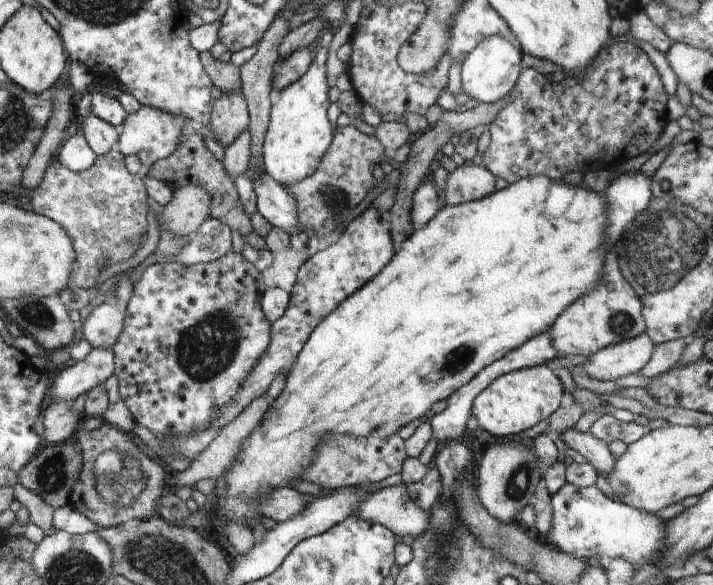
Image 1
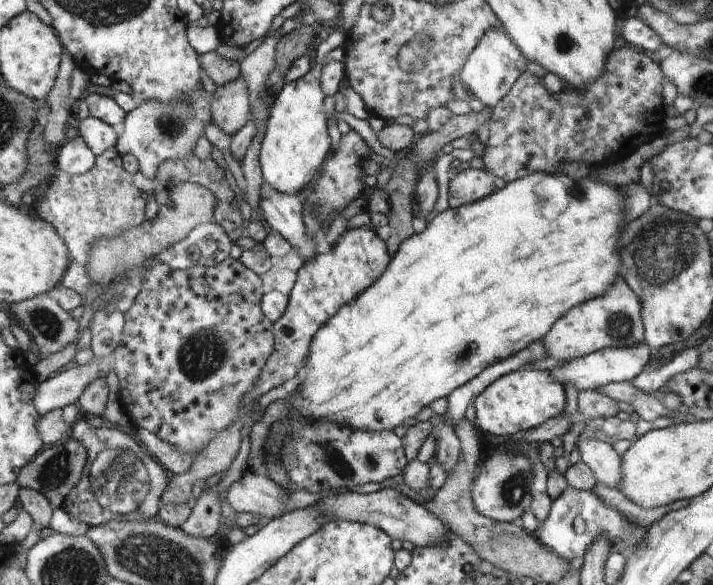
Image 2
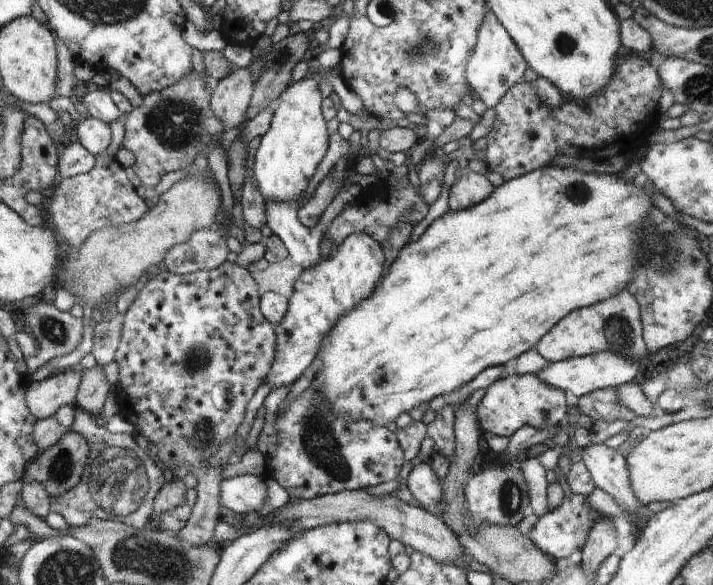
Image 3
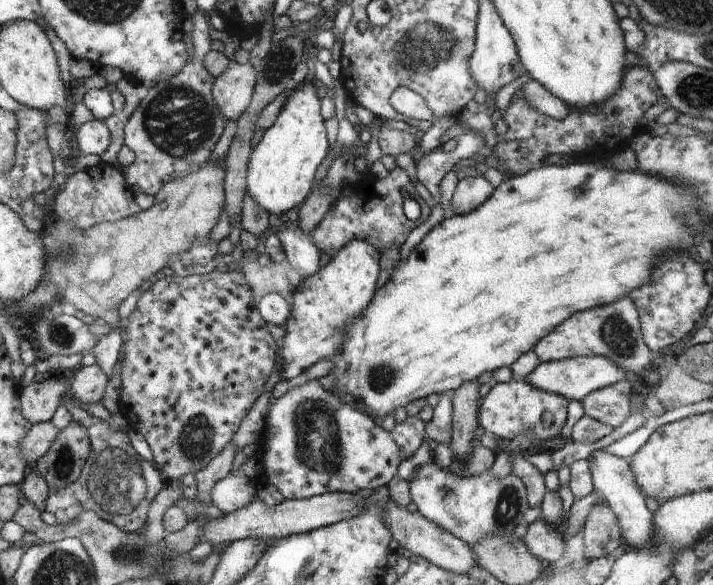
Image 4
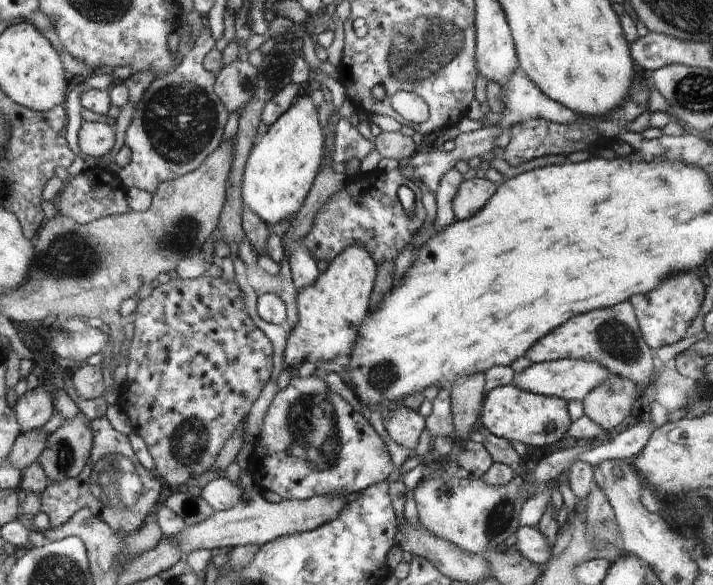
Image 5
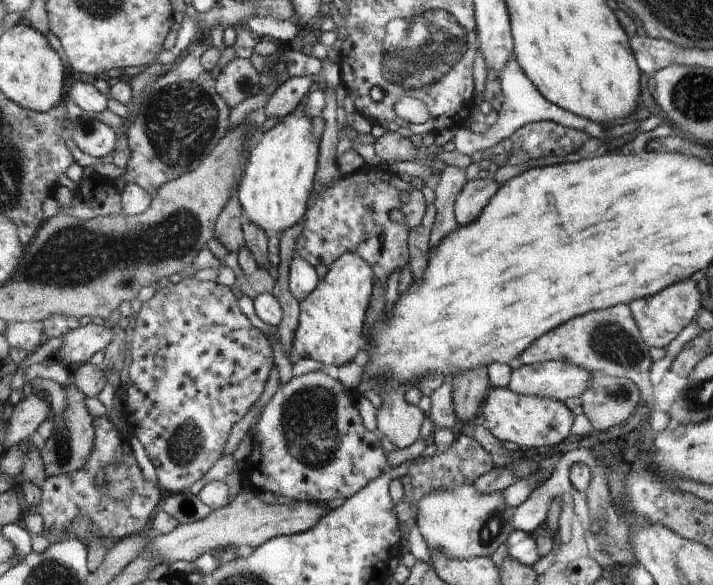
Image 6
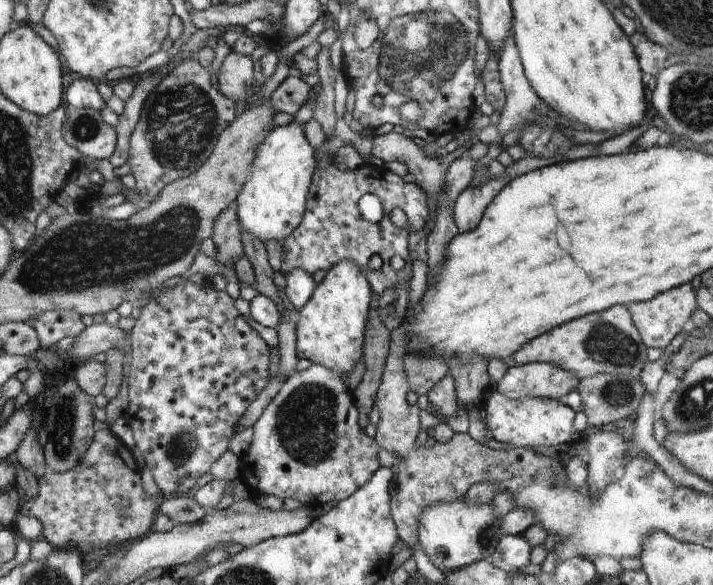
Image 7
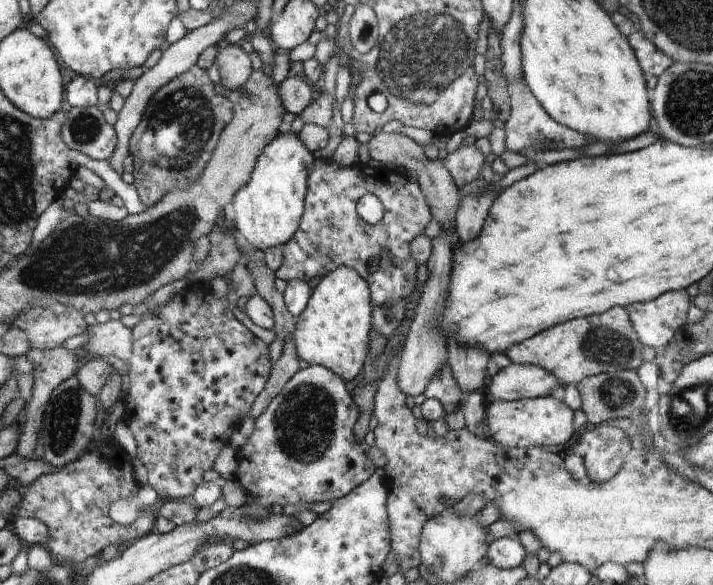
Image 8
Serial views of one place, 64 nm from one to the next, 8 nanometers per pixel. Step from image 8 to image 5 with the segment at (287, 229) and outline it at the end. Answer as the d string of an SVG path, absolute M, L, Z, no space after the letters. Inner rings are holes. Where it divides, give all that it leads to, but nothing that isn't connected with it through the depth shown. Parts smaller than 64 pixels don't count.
M310 88L270 126L252 147L245 164L242 202L245 208L254 210L266 225L278 224L300 212L324 156L324 134L309 93Z

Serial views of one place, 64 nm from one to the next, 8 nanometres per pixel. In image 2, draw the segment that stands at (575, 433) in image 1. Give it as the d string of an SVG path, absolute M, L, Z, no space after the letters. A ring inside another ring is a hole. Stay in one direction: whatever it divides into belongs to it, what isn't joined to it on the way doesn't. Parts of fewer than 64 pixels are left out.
M578 438L576 446L598 484L618 489L622 480L622 457L612 445L594 438Z

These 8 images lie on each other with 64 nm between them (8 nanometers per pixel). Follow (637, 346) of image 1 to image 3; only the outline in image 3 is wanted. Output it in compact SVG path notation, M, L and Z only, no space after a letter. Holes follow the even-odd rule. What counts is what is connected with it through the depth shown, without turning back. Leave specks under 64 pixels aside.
M601 352L592 356L572 357L563 361L554 361L548 364L544 370L537 374L542 382L556 386L560 390L566 390L574 396L584 396L598 389L616 387L628 382L636 382L640 375L640 362L634 362L626 358L626 354L612 354L612 352Z

